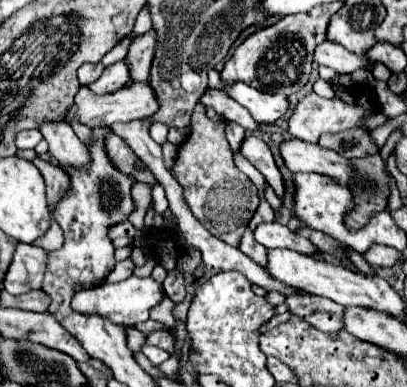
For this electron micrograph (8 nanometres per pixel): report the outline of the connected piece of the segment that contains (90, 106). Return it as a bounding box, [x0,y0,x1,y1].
[64,83,156,127]

